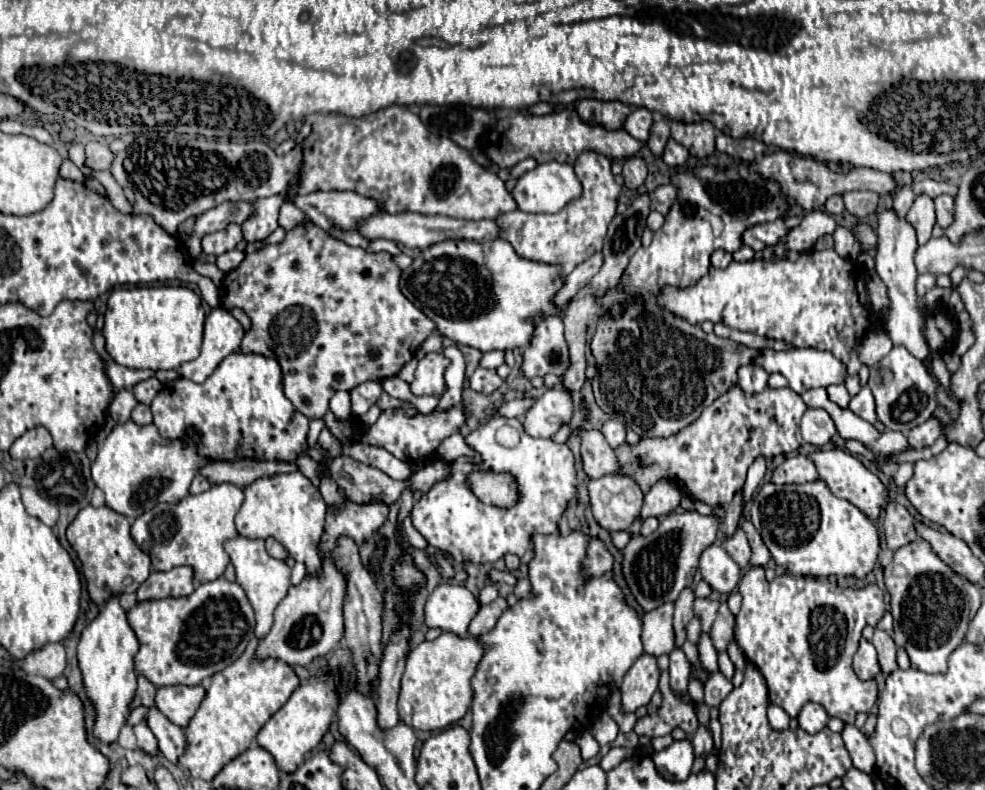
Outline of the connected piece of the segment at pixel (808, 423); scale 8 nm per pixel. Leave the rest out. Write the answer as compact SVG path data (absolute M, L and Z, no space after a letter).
M808 408L802 416L802 422L800 422L800 428L802 428L802 436L808 444L814 444L814 446L824 446L832 440L832 436L836 434L836 428L834 428L834 422L832 418L828 416L826 410L812 410Z

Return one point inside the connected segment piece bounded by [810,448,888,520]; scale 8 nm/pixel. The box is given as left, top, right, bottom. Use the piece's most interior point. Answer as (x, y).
(846, 476)

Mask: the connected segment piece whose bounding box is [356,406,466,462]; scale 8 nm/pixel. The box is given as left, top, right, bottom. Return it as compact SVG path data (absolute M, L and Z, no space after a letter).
M454 406L446 412L432 412L432 414L418 414L414 418L406 418L402 410L384 410L378 418L376 424L372 424L372 428L360 428L356 432L356 440L364 442L364 444L372 444L372 446L382 446L386 448L390 454L394 454L398 460L420 460L420 458L428 458L428 460L436 460L436 448L438 444L458 432L458 428L464 424L466 414L462 406Z

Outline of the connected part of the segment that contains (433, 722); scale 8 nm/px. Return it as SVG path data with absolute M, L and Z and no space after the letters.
M452 632L440 634L432 642L418 644L408 654L406 672L402 676L402 690L398 698L400 720L418 730L442 730L458 722L472 706L472 676L476 674L478 662L488 650L474 636L456 636Z

